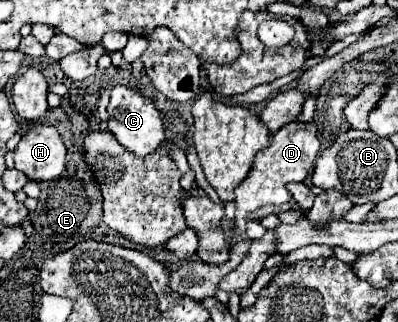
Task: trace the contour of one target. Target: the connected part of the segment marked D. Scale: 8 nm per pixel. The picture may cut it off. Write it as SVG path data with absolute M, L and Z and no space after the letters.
M289 122L271 136L271 146L255 156L253 170L249 172L247 180L235 190L235 204L237 204L235 232L245 232L245 224L251 222L249 214L261 208L263 204L287 204L291 200L291 192L287 190L287 184L297 180L303 182L303 178L307 178L315 158L318 157L320 146L315 122L307 122L307 124Z

